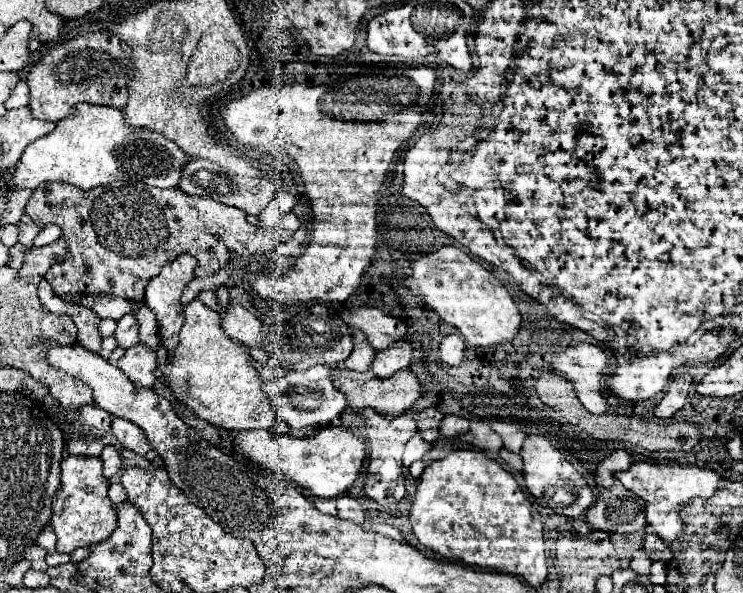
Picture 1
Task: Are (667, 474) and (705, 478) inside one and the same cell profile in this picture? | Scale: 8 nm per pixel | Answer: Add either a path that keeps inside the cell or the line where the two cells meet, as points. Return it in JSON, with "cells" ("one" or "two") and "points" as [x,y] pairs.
{"cells":"one","points":[[686,477]]}

